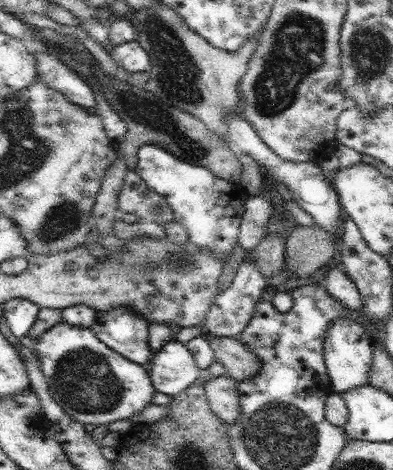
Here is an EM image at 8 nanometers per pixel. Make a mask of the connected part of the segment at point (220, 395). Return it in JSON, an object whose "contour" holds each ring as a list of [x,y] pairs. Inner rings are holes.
{"contour":[[[228,375],[211,378],[205,383],[205,393],[210,409],[226,425],[235,423],[241,416],[241,405],[238,404],[238,381]]]}

